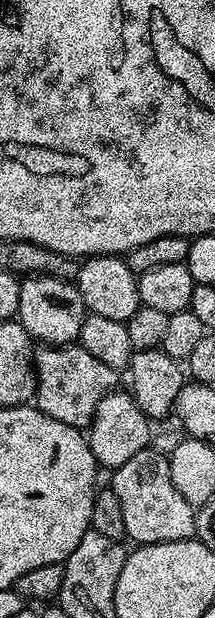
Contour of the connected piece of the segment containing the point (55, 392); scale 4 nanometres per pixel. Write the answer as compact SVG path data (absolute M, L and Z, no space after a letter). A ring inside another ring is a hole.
M80 345L38 346L33 365L37 376L35 406L47 413L47 417L55 417L55 421L63 421L63 425L78 429L88 428L99 401L103 401L103 397L118 386L119 372L99 361L99 357L91 357L91 353Z

